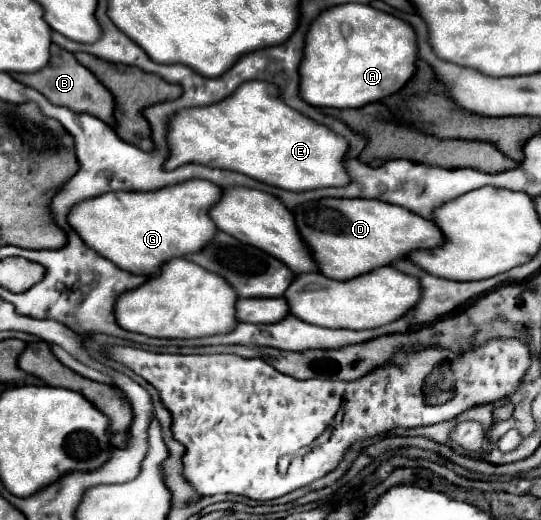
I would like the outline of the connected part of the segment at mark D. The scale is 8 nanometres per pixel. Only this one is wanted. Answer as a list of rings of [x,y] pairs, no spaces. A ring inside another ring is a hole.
[[[318,199],[296,207],[296,225],[312,249],[318,271],[336,281],[350,281],[396,259],[406,259],[416,249],[444,245],[444,235],[434,221],[408,209],[372,199]]]

